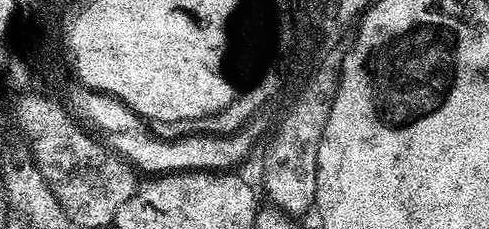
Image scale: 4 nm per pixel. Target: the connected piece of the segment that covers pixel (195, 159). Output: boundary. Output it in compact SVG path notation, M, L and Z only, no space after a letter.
M79 91L79 101L73 101L73 107L79 115L83 115L89 123L102 127L101 139L104 144L130 163L138 172L145 172L145 175L160 175L178 173L182 170L218 170L227 171L243 162L241 155L245 153L251 139L237 137L231 141L225 139L193 139L189 134L179 139L161 139L153 134L144 120L130 109L119 107L115 101L89 95L85 91Z

